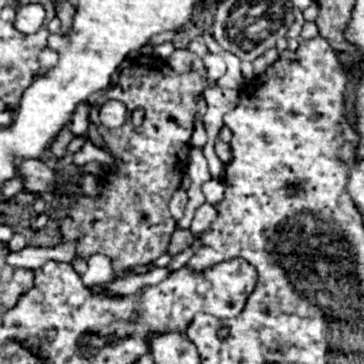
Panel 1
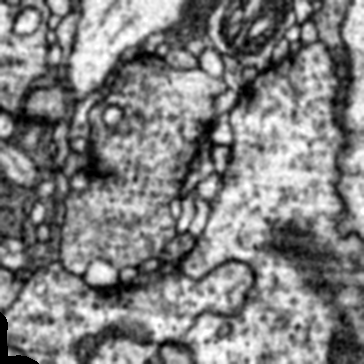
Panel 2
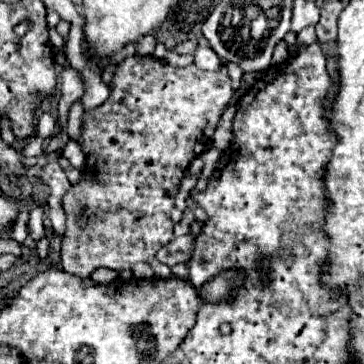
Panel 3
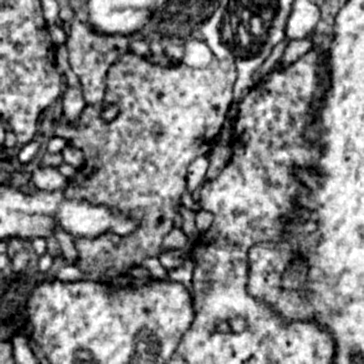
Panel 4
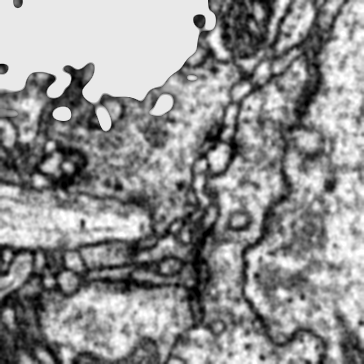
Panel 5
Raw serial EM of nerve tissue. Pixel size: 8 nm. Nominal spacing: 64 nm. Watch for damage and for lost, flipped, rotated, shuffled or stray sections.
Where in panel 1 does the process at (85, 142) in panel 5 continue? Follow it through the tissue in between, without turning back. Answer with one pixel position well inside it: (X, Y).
(131, 224)

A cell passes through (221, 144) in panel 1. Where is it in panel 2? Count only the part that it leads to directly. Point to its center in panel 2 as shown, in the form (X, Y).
(222, 155)

